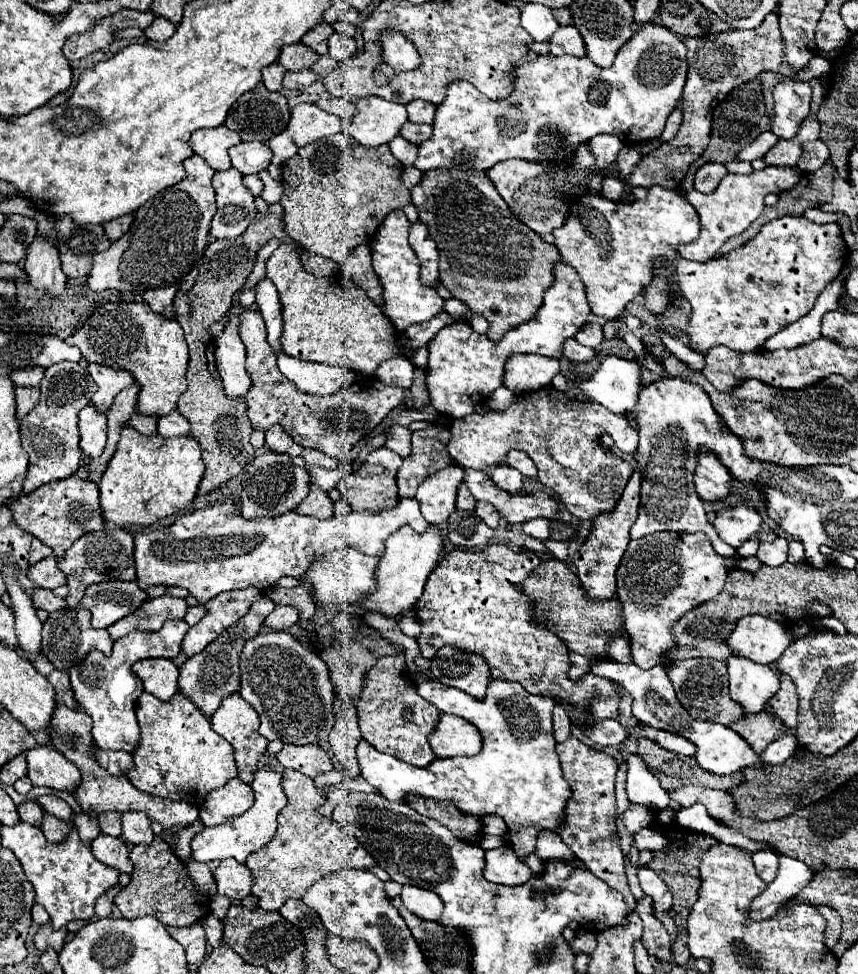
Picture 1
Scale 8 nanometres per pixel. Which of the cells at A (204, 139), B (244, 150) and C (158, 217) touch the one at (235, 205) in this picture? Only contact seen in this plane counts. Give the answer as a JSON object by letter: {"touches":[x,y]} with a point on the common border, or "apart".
{"A":{"touches":[224,169]},"B":{"touches":[238,170]},"C":{"touches":[215,201]}}

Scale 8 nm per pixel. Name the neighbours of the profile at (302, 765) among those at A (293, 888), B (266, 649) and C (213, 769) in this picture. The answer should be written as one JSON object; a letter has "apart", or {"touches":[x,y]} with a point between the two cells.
{"A":{"touches":[300,772]},"B":{"touches":[301,744]},"C":"apart"}

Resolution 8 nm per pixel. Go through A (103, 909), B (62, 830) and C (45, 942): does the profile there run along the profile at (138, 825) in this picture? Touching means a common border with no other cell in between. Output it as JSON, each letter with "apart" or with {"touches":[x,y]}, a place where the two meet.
{"A":"apart","B":"apart","C":"apart"}

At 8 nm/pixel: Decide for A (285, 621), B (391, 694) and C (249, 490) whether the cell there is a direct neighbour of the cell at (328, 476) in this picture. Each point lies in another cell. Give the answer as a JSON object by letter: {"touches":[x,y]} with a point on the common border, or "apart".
{"A":"apart","B":"apart","C":{"touches":[303,468]}}

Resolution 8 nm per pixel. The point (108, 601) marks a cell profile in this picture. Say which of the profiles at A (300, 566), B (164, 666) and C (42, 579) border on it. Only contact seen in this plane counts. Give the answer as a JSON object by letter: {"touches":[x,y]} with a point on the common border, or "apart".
{"A":{"touches":[138,585]},"B":"apart","C":"apart"}

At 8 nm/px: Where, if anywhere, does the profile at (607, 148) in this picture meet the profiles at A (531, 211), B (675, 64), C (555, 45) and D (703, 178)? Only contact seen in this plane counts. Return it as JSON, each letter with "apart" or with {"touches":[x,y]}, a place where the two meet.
{"A":{"touches":[593,159]},"B":{"touches":[607,134]},"C":"apart","D":"apart"}

